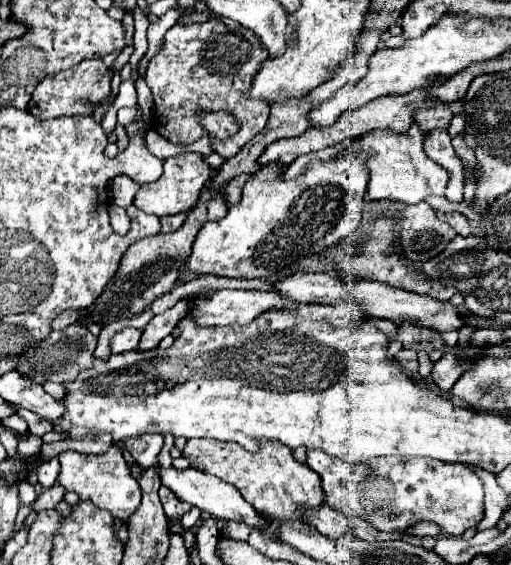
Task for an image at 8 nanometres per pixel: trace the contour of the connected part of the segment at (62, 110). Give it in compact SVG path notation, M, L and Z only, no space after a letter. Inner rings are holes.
M91 58L83 60L77 66L57 72L57 74L47 74L35 88L31 102L27 110L45 120L45 118L61 118L61 116L91 116L93 110L109 96L111 92L111 70L105 66L101 58Z

